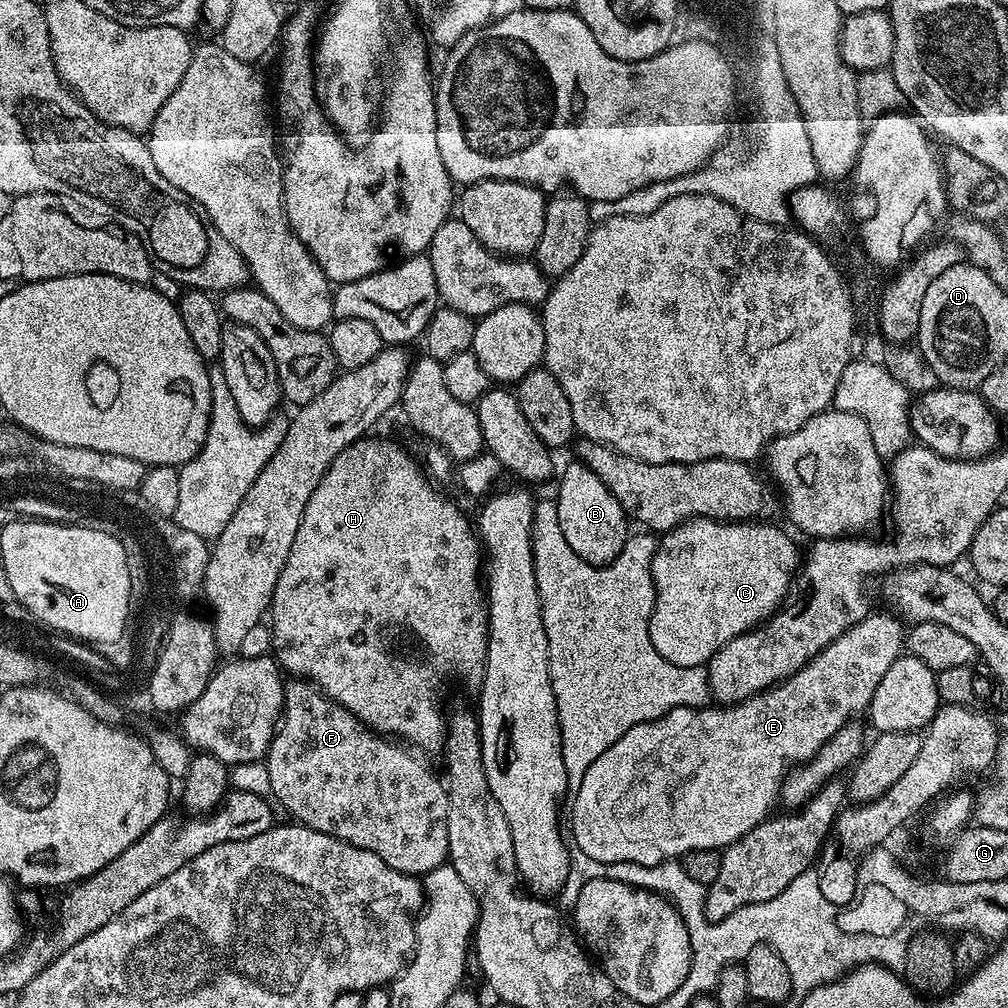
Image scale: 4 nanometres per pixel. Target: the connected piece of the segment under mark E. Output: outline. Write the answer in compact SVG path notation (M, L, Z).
M884 611L885 613L875 612L865 616L862 622L850 625L837 640L830 642L830 646L823 648L804 668L799 668L797 672L793 672L785 680L767 688L765 692L754 694L736 704L705 706L703 708L675 708L656 720L642 722L638 726L626 730L626 734L622 734L622 738L618 738L618 742L614 742L614 746L610 746L602 754L602 758L594 761L586 770L579 786L574 790L573 796L576 797L572 800L572 836L570 832L570 840L574 848L574 843L576 843L577 850L586 859L593 860L597 866L640 864L644 868L659 868L685 856L690 850L710 850L711 848L723 850L738 838L742 838L742 834L754 830L754 826L758 826L762 821L769 819L770 813L773 811L771 808L777 807L780 799L780 785L783 784L786 773L795 768L796 765L805 764L806 761L812 760L814 754L818 754L818 750L822 750L824 743L830 738L834 738L834 734L838 734L838 730L842 730L844 724L856 718L856 715L863 708L865 711L871 705L874 690L878 690L878 682L882 682L886 670L890 670L890 666L894 666L894 662L902 654L902 649L906 644L905 625L895 615L889 614L887 611Z

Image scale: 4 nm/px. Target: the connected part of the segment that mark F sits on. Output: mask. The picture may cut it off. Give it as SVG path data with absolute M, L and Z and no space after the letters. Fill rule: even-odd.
M292 678L285 683L284 711L280 714L280 722L276 725L276 733L270 742L266 757L268 773L270 774L271 799L277 805L280 803L292 815L292 818L295 818L304 827L313 828L322 834L330 834L347 844L370 850L370 854L378 854L378 858L382 858L382 862L386 862L386 866L404 872L407 876L417 878L433 872L436 868L441 868L448 860L448 790L445 781L441 777L439 780L435 770L423 759L427 760L423 755L413 751L411 747L405 746L387 735L372 731L354 713L343 708L341 704L334 703L331 698L324 695L315 684L303 678Z

